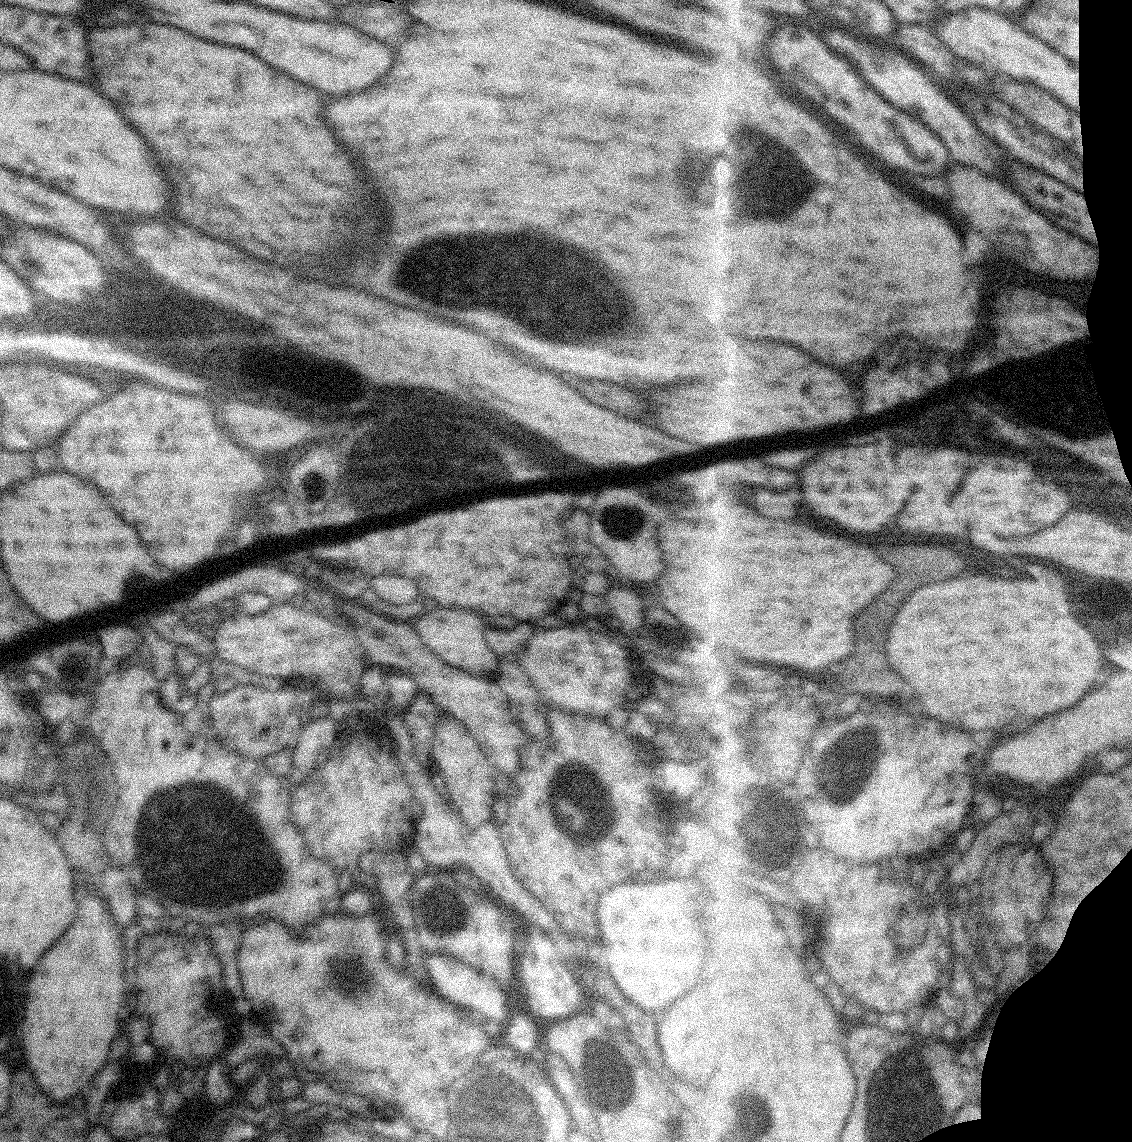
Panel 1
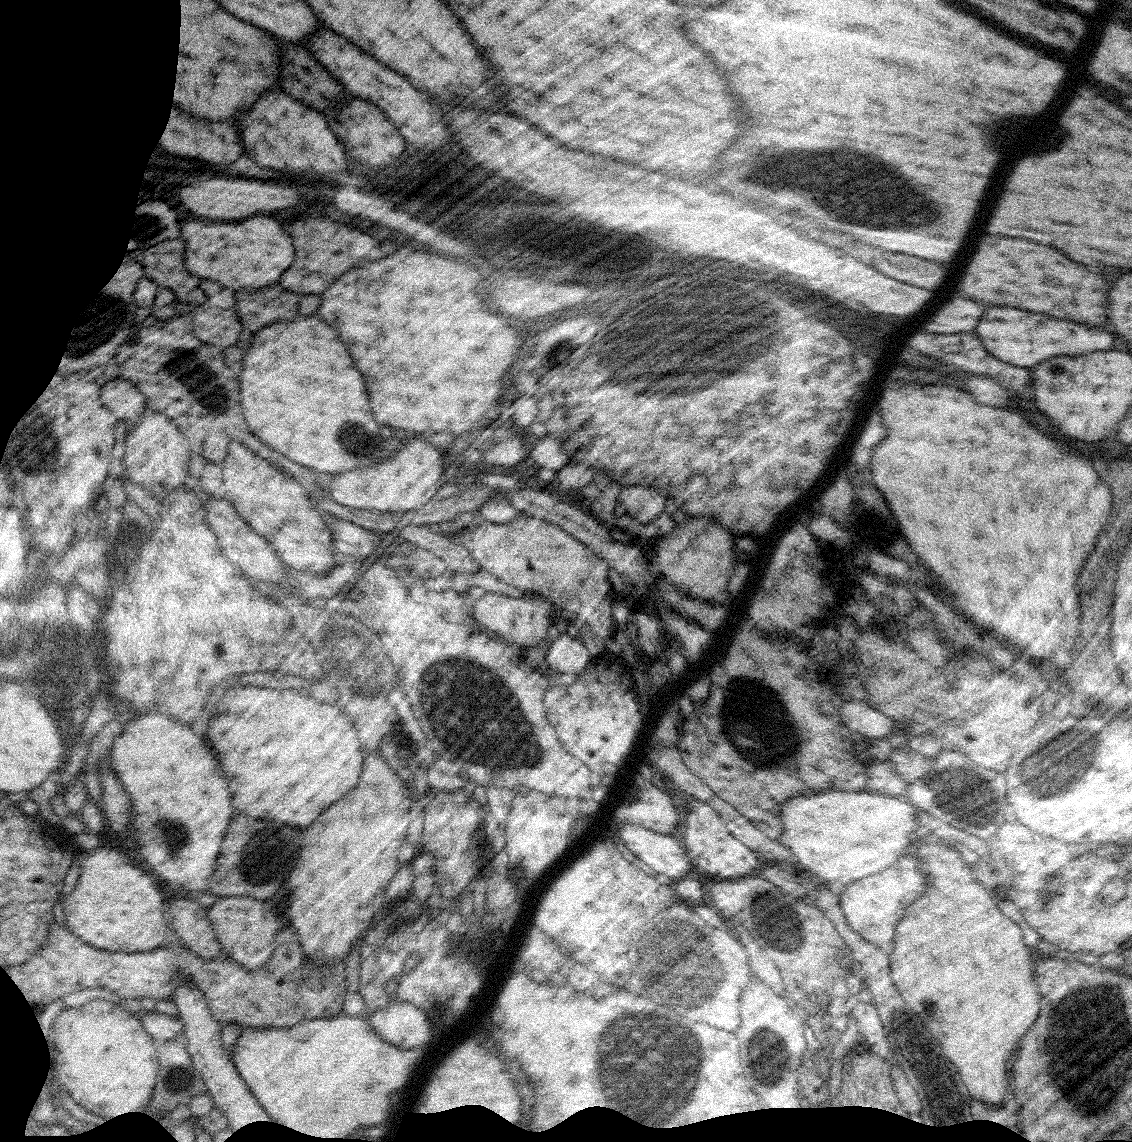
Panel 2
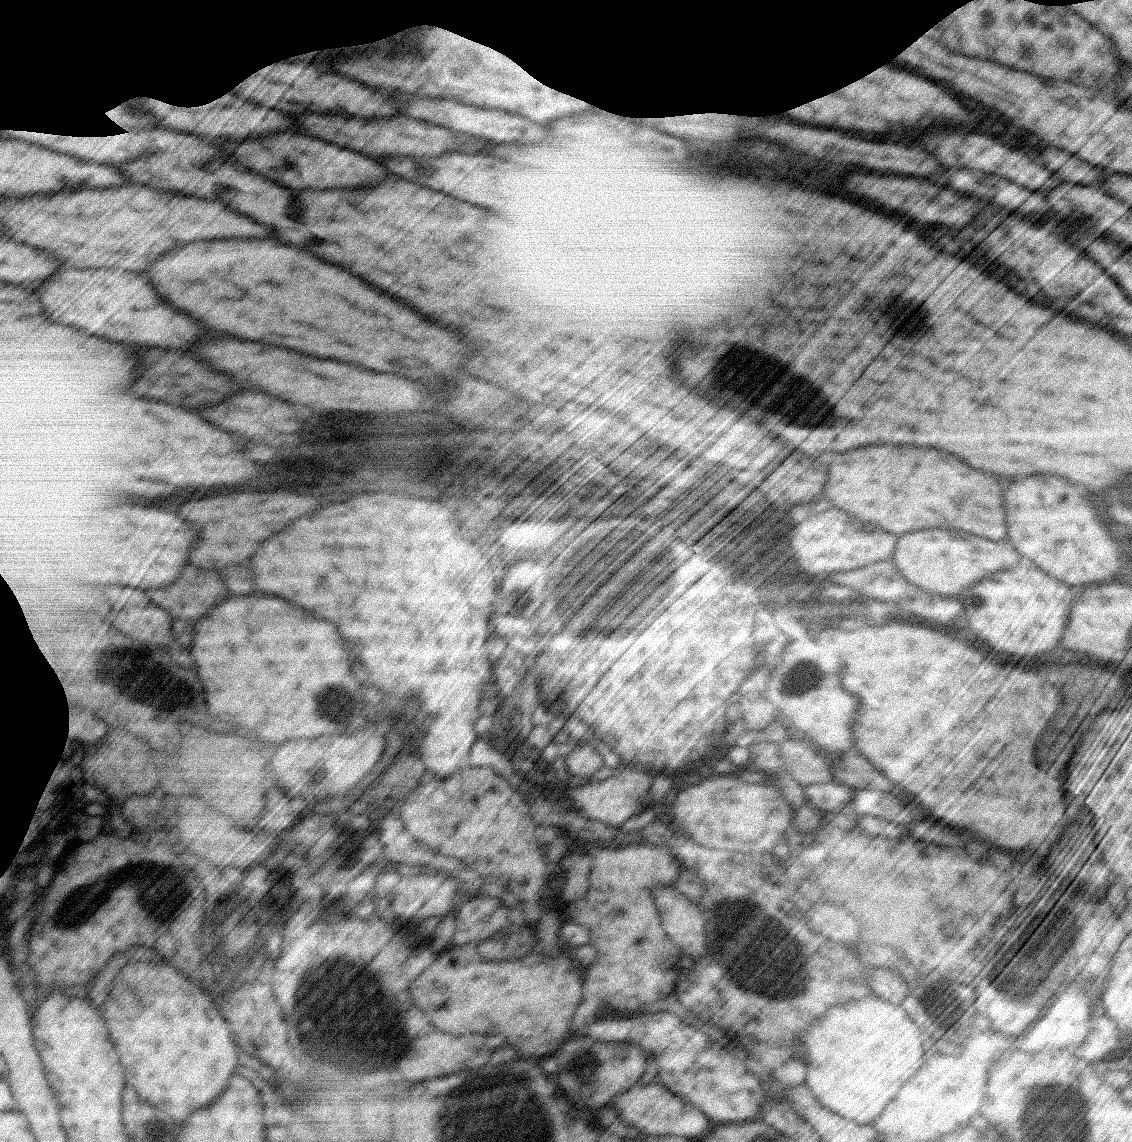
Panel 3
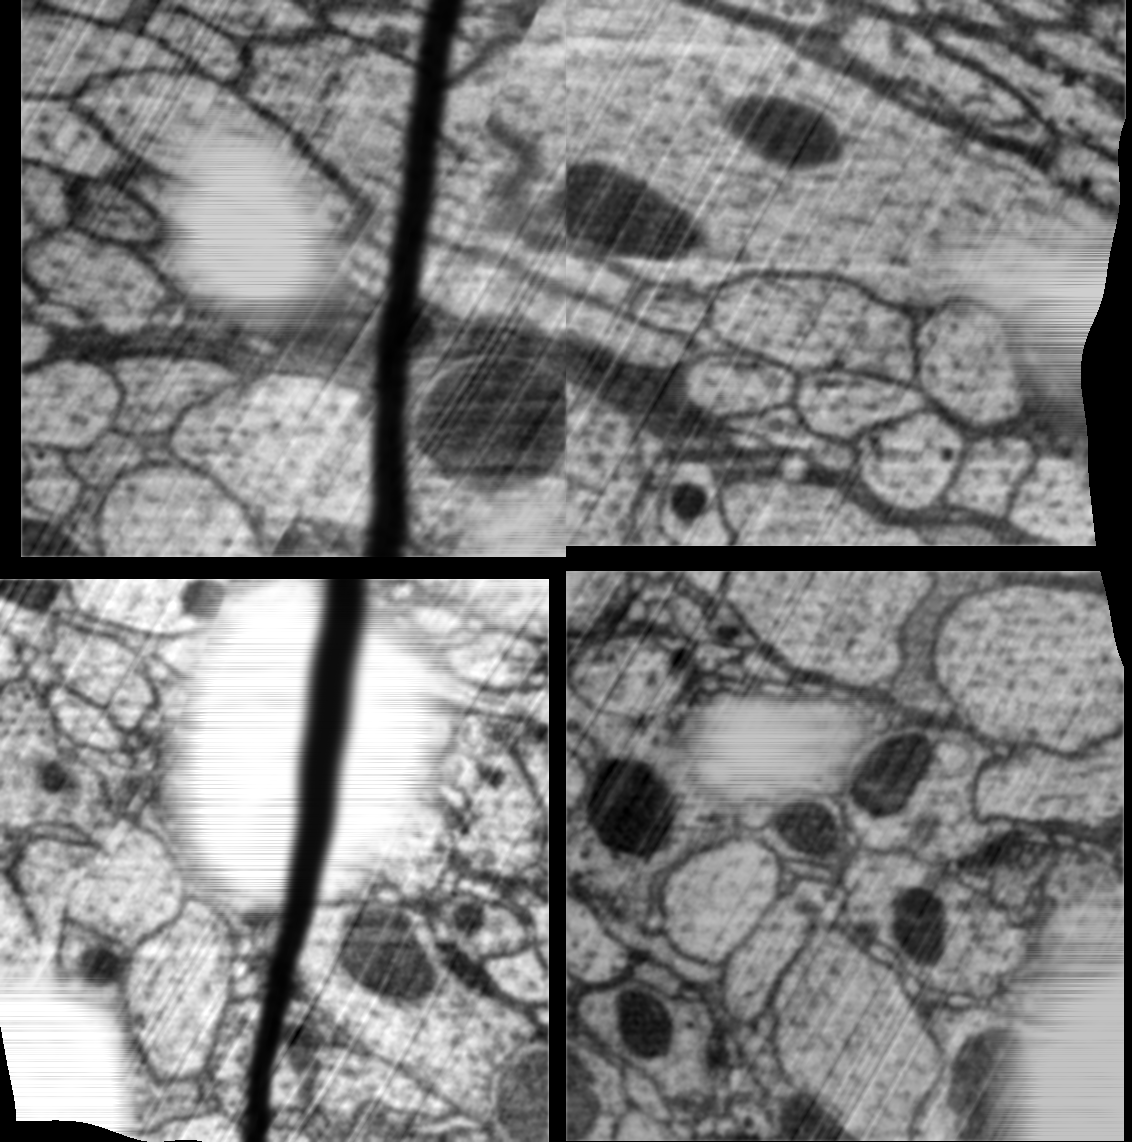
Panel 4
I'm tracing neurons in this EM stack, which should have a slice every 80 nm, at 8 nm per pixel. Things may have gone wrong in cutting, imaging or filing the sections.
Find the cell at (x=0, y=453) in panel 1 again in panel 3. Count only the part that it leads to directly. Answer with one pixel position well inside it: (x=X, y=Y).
(x=195, y=594)

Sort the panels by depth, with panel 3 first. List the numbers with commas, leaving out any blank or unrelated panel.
3, 4, 2, 1

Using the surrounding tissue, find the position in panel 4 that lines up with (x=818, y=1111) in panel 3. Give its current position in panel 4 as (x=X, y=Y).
(x=681, y=960)

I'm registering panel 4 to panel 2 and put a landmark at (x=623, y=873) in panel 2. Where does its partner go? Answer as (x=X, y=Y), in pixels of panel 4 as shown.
(x=478, y=1003)

